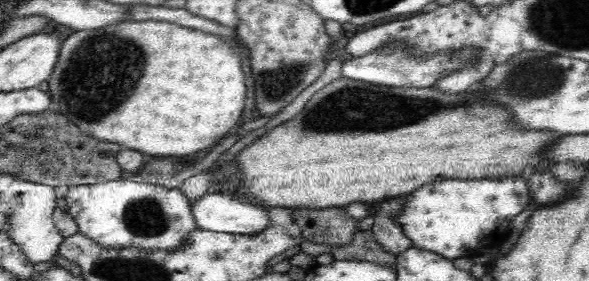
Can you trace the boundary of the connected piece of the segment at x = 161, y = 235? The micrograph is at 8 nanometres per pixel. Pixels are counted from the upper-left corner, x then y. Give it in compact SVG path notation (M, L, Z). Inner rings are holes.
M111 180L103 184L91 184L91 186L73 186L69 188L67 196L67 212L75 220L79 234L99 242L103 248L143 248L149 252L157 250L179 250L187 236L197 232L197 222L191 212L191 204L177 188L167 190L159 184L147 184L147 182L129 182L129 180Z

